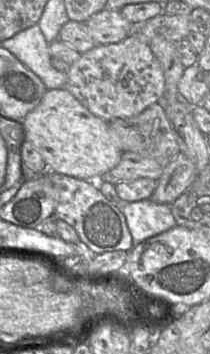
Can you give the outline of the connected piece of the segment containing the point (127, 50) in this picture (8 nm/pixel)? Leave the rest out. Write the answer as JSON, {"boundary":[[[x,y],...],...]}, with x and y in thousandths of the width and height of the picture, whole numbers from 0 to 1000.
{"boundary":[[[619,96],[562,121],[462,127],[386,150],[376,167],[333,184],[314,209],[319,232],[300,249],[324,254],[433,319],[514,345],[543,333],[657,325],[710,297],[767,288],[786,257],[776,195],[724,150],[710,116],[667,96]]]}

